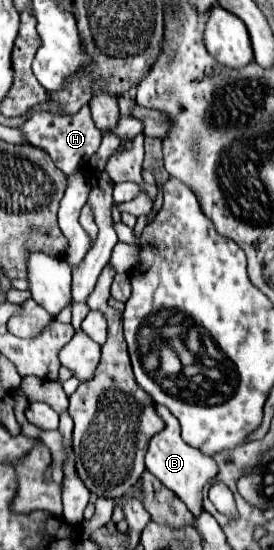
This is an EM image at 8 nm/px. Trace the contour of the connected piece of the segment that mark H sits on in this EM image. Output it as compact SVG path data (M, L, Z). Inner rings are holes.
M84 106L80 112L76 114L58 114L58 112L50 112L50 110L34 110L30 120L26 120L20 126L22 134L30 140L30 144L44 148L52 162L64 172L64 174L72 174L76 172L80 166L88 166L90 156L98 150L102 134L100 130L94 126L94 120L90 116L90 108Z

